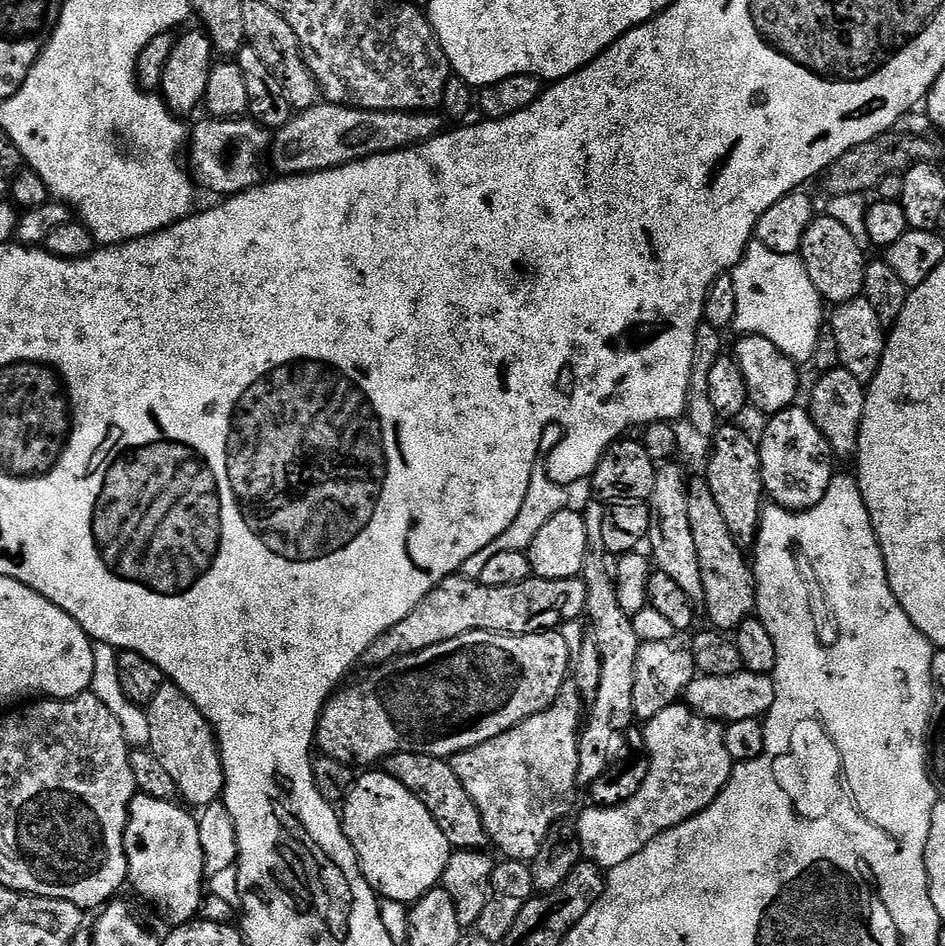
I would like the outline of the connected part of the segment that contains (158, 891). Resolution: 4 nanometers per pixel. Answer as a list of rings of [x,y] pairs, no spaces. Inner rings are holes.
[[[137,794],[128,808],[124,849],[130,888],[132,884],[133,890],[146,903],[153,904],[172,926],[197,919],[199,912],[196,911],[204,900],[204,892],[206,896],[202,838],[198,838],[197,817],[191,814],[179,803],[143,794]]]

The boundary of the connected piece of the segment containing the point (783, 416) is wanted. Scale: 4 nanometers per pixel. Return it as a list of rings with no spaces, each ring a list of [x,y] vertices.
[[[793,406],[771,413],[767,417],[764,437],[758,440],[767,499],[775,507],[788,512],[805,512],[818,506],[818,502],[826,498],[826,490],[830,490],[832,477],[838,472],[830,442],[826,442],[822,430],[818,430],[811,411],[800,407]]]

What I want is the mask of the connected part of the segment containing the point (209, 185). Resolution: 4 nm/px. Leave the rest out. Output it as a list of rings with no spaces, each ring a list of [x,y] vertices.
[[[251,118],[203,119],[193,128],[191,125],[190,135],[186,140],[186,167],[193,181],[201,189],[204,187],[206,191],[220,196],[216,198],[237,196],[240,192],[255,188],[265,179],[264,164],[266,168],[266,161],[270,156],[269,129]]]

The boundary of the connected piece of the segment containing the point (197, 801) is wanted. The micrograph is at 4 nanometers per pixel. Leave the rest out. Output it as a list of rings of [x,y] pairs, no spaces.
[[[165,682],[158,694],[154,694],[154,698],[146,705],[146,711],[150,722],[148,748],[154,758],[162,762],[170,778],[174,778],[179,799],[196,810],[217,803],[224,794],[224,771],[216,733],[208,719],[196,709],[186,694],[182,694],[180,687],[171,682]]]

